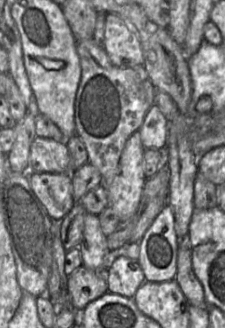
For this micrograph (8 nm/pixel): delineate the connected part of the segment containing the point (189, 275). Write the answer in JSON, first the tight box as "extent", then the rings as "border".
{"extent":[175,238,207,307],"border":[[[187,238],[179,239],[177,272],[175,281],[190,305],[207,307],[204,297],[204,289],[196,277],[192,267],[191,250]]]}

